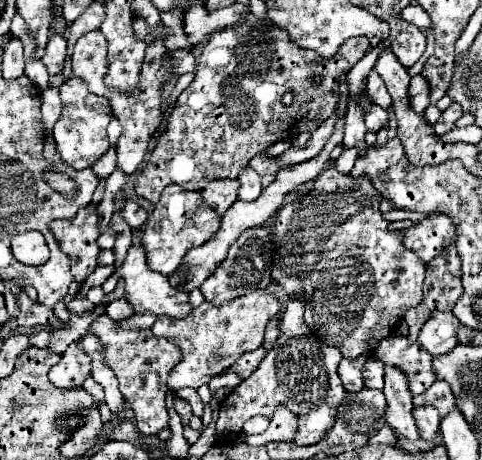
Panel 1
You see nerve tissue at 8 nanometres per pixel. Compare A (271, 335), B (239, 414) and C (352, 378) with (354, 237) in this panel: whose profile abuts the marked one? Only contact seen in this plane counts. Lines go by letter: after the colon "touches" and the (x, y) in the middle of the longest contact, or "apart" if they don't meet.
A: apart
B: touches (312, 331)
C: touches (356, 356)

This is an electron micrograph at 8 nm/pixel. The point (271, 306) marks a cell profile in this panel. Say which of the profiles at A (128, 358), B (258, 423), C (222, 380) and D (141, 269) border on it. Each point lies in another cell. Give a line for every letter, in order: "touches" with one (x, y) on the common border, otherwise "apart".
A: touches (172, 342)
B: apart
C: touches (218, 374)
D: touches (176, 317)

